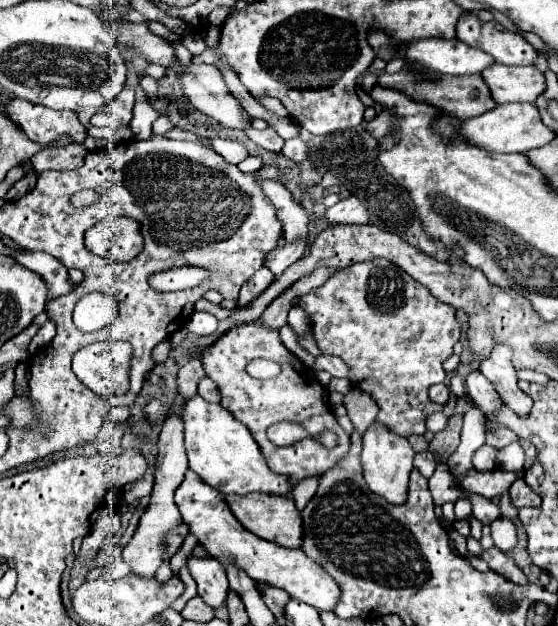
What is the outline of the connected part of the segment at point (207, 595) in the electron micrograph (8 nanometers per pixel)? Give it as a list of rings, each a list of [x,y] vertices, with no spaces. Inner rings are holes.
[[[188,557],[188,567],[198,583],[198,595],[212,609],[220,609],[226,603],[228,579],[224,567],[214,557]]]

